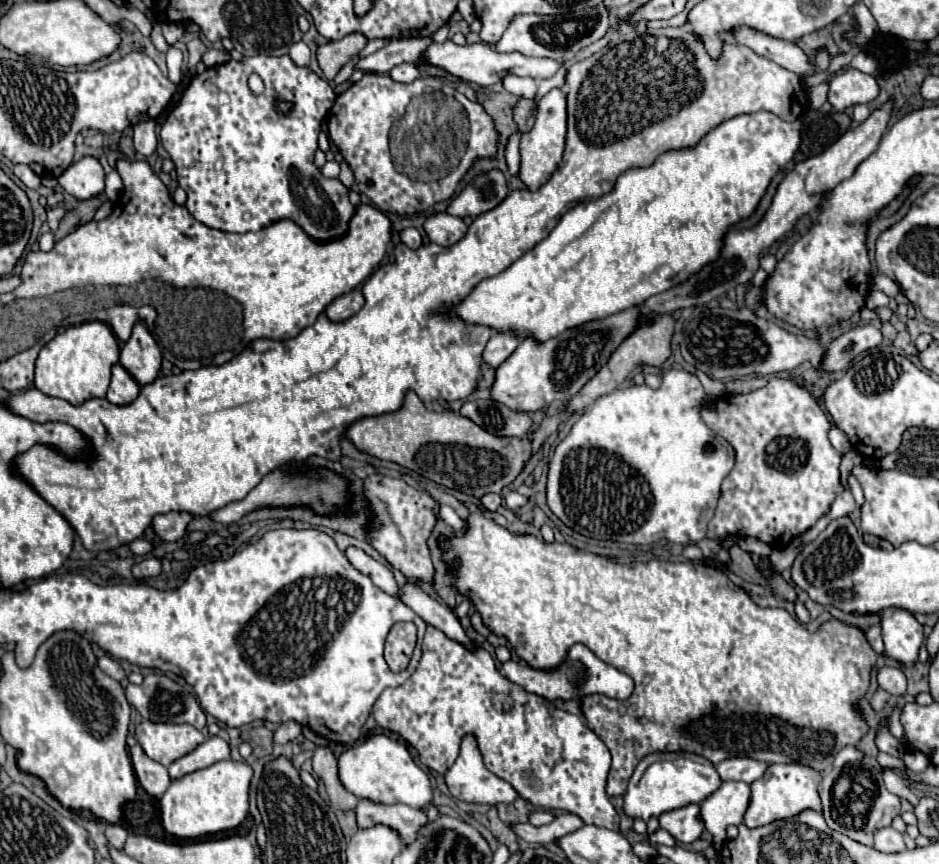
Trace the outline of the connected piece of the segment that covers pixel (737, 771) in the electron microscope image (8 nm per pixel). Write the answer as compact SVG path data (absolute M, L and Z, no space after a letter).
M732 757L726 761L720 761L716 765L716 771L720 775L722 781L744 781L744 783L752 783L756 781L768 763L762 761L754 761L750 757Z

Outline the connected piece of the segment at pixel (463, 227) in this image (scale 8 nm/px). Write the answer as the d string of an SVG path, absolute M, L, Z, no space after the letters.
M436 213L426 219L424 229L432 243L448 247L448 245L458 243L466 235L468 225L460 217L454 217L448 213Z

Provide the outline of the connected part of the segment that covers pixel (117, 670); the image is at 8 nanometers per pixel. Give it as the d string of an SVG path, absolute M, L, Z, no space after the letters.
M110 655L100 657L100 659L98 659L98 667L100 667L106 675L110 675L110 677L114 677L114 679L118 679L118 681L124 677L124 669L122 669L120 663L118 663L116 659L112 659Z

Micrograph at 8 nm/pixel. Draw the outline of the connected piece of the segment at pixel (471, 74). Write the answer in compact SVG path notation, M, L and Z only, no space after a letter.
M446 41L442 45L432 43L426 51L426 59L432 65L440 65L452 75L462 77L468 83L476 85L494 85L500 83L506 75L518 75L518 77L532 77L532 79L550 79L554 73L564 65L562 61L548 59L548 57L526 57L522 53L498 53L488 43L474 43L474 45L454 45L452 41Z

